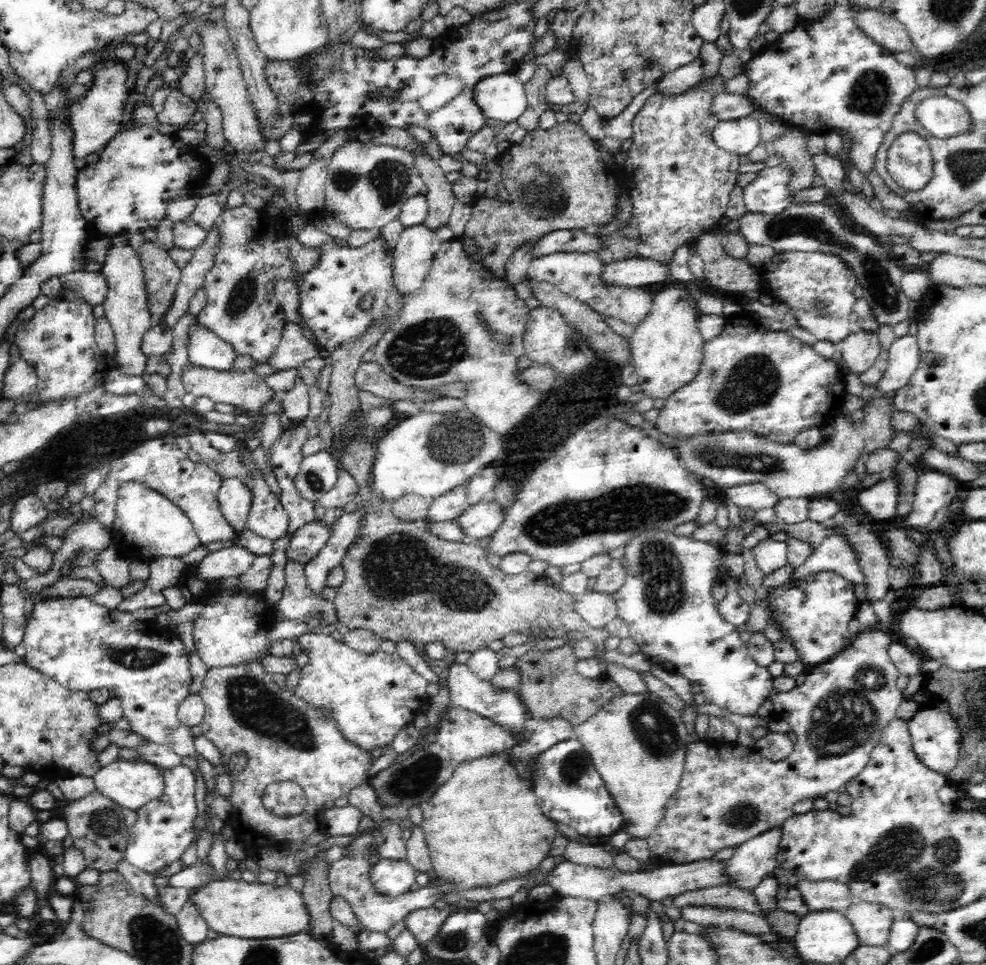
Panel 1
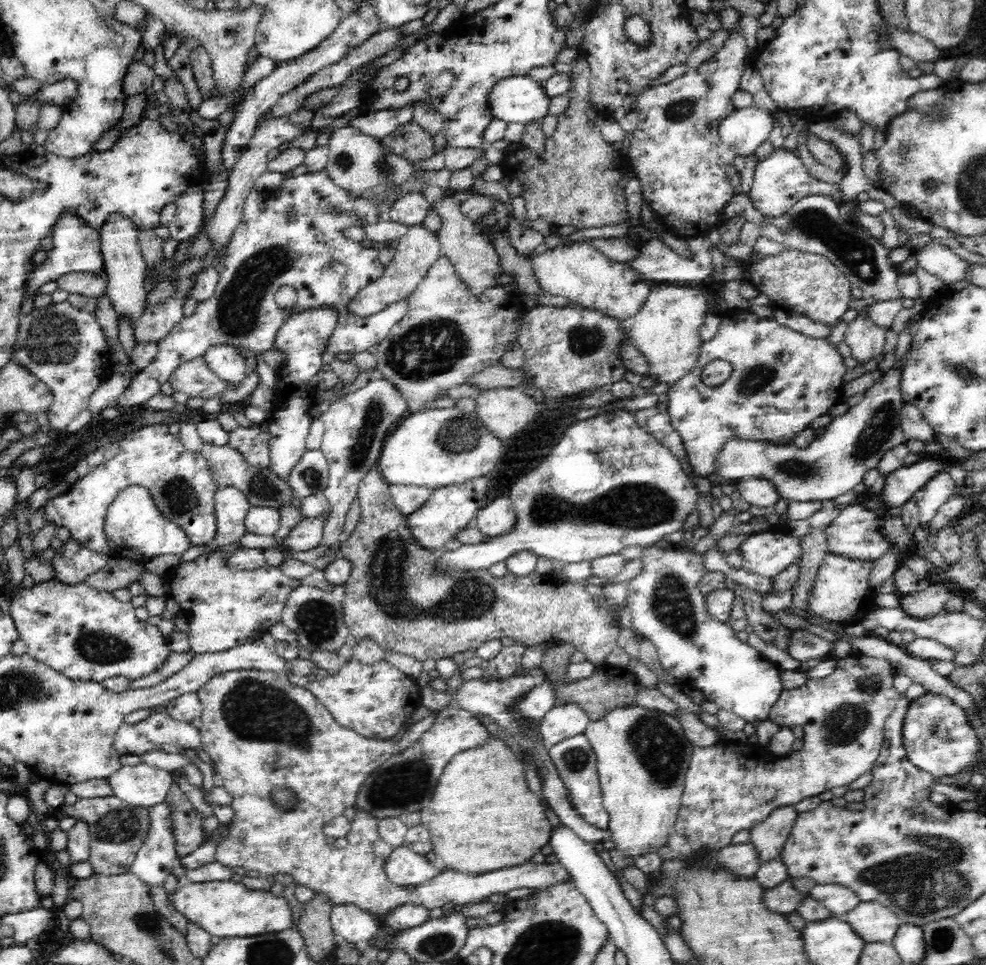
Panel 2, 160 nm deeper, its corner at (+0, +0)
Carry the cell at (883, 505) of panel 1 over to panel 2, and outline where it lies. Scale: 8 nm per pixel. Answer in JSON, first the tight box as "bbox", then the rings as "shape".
{"bbox":[879,457,949,508],"shape":[[[944,457],[934,460],[920,460],[912,465],[904,465],[885,476],[885,482],[879,496],[888,508],[901,507],[933,475],[940,474],[949,461]]]}

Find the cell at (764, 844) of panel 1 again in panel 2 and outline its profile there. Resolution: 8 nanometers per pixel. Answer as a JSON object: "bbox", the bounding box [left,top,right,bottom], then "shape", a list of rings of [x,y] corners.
{"bbox":[749,806,798,864],"shape":[[[795,806],[774,809],[764,822],[750,830],[749,840],[758,849],[760,864],[781,855],[781,850],[792,830],[793,820],[798,813]]]}

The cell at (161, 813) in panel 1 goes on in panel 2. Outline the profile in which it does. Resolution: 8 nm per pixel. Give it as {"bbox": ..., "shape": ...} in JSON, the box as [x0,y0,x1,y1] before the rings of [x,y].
{"bbox":[130,802,181,886],"shape":[[[171,802],[157,803],[156,806],[148,808],[149,823],[145,832],[144,842],[136,852],[136,858],[133,859],[130,872],[135,874],[142,882],[150,886],[163,886],[166,877],[172,874],[172,870],[180,865],[181,857],[176,852],[174,816],[179,804]]]}

